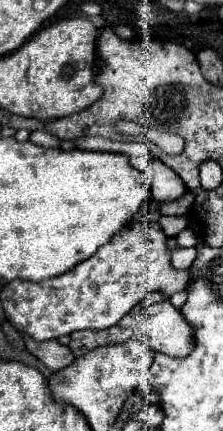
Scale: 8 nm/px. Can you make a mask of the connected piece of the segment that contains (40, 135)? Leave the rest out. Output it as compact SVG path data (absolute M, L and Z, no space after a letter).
M42 129L42 131L34 131L34 133L30 135L30 141L32 141L34 145L40 145L40 147L52 147L52 149L60 149L60 147L62 147L60 139L58 139L56 135L44 131L44 129Z

